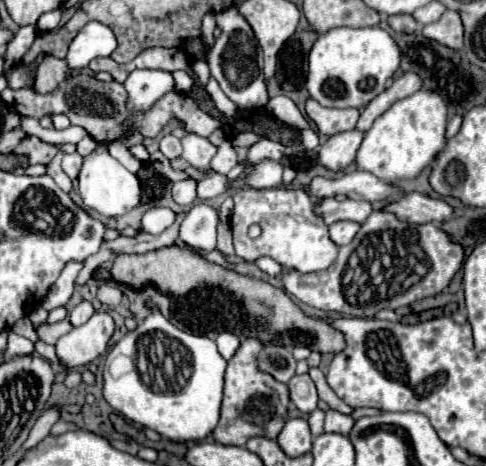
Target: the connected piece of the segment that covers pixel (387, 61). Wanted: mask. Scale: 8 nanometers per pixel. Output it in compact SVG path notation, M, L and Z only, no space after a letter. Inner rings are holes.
M380 26L332 28L318 36L310 50L306 88L310 96L328 108L364 108L382 90L388 78L400 68L400 48Z

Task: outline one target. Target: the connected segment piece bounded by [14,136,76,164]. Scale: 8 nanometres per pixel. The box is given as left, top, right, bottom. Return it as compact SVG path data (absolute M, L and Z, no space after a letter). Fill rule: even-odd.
M26 136L26 138L14 148L14 154L26 156L30 164L48 164L48 162L56 156L58 150L74 152L76 146L72 146L72 144L64 144L64 146L46 144L46 142L42 142L40 138L36 138L36 136Z

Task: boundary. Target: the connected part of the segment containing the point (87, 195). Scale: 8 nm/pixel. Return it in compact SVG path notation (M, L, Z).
M94 150L90 156L84 158L84 166L80 170L78 180L80 180L82 202L102 216L122 216L140 204L142 188L136 174L128 172L106 150Z

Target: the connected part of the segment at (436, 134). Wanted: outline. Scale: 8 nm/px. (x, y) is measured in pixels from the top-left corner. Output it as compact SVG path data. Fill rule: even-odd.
M420 90L390 106L366 132L366 138L356 154L360 170L378 176L384 182L418 178L432 166L436 156L446 146L446 102L436 92Z

